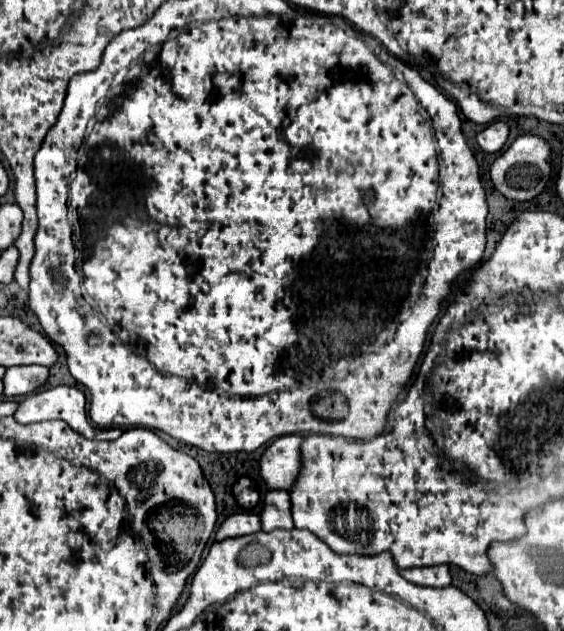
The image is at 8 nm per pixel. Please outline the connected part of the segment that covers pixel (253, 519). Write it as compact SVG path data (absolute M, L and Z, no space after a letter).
M239 512L229 516L221 528L217 530L215 538L217 540L225 540L225 538L235 538L235 536L247 536L247 534L255 534L261 530L261 520L257 514L251 512Z

